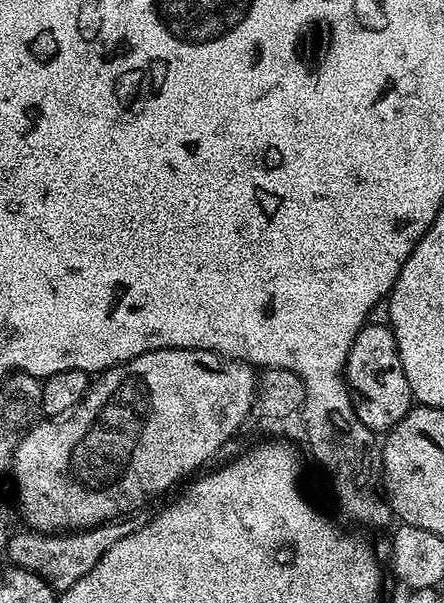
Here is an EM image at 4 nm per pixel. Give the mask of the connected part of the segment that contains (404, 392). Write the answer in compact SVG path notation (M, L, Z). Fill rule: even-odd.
M368 322L357 333L349 349L345 378L351 388L351 404L357 417L365 421L370 431L386 433L397 425L397 421L401 421L401 417L407 415L413 400L409 381L405 381L405 369L401 365L394 330L375 322Z

